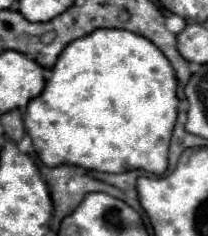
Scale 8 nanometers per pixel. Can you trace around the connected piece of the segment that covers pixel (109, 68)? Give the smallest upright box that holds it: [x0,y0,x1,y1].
[23,29,179,175]

